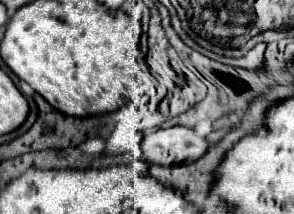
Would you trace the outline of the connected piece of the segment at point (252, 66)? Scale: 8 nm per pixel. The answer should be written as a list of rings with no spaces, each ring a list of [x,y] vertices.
[[[260,43],[246,57],[232,59],[230,65],[232,67],[242,67],[242,69],[248,69],[248,71],[260,71],[264,67],[264,49],[266,49],[266,45]]]

